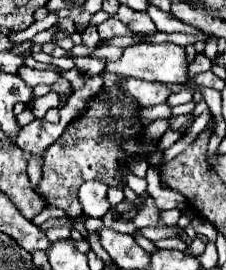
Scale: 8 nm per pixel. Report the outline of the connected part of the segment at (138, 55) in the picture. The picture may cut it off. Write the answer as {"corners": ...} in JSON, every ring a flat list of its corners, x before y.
{"corners":[[137,43,123,49,123,55,115,63,107,63,103,73,115,73,119,77,135,77,145,81,185,83,187,59,185,49,175,43]]}

